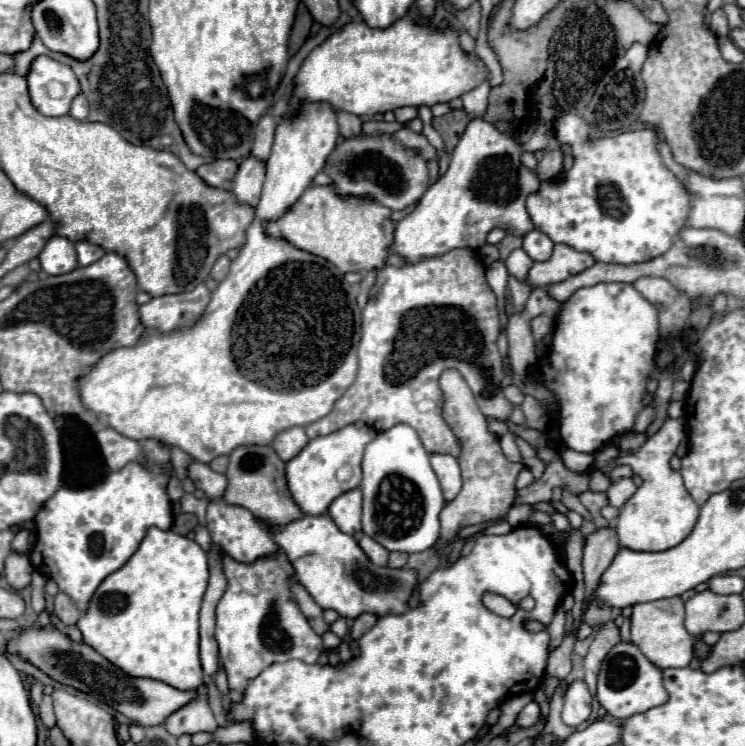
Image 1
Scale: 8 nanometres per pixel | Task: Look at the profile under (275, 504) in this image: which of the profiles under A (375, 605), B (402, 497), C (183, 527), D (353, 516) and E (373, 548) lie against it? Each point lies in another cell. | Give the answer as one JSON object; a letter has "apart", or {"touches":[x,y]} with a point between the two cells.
{"A":{"touches":[286,522]},"B":"apart","C":"apart","D":"apart","E":"apart"}

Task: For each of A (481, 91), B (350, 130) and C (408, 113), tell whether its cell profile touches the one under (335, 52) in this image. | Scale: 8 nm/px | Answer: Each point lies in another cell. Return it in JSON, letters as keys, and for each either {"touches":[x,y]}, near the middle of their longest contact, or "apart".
{"A":{"touches":[473,87]},"B":{"touches":[351,113]},"C":{"touches":[405,106]}}

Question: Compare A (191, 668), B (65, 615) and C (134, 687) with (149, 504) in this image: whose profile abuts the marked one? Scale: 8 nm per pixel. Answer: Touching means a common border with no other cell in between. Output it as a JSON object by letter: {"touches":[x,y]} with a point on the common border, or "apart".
{"A":{"touches":[123,564]},"B":{"touches":[71,600]},"C":"apart"}

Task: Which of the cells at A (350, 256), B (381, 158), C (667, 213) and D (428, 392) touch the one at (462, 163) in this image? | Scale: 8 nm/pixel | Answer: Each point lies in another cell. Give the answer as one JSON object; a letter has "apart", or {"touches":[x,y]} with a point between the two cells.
{"A":{"touches":[393,238]},"B":{"touches":[422,195]},"C":{"touches":[526,205]},"D":{"touches":[443,253]}}

